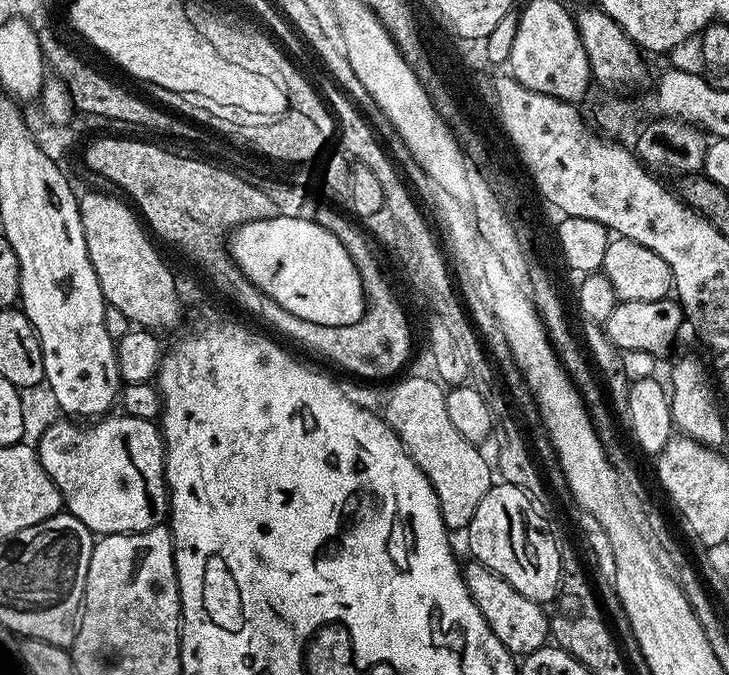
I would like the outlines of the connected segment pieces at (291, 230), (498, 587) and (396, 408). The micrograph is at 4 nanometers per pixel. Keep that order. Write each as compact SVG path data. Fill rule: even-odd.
M271 216L265 220L248 220L245 224L239 225L231 233L232 244L230 243L230 255L236 265L244 271L244 276L251 282L255 288L261 288L267 296L274 298L283 308L287 309L292 316L299 317L300 320L306 320L310 323L321 323L322 326L346 327L348 325L359 325L366 316L366 284L361 269L357 267L355 260L349 256L346 246L339 241L339 238L330 232L327 228L314 222L306 222L302 218L282 218L281 216Z
M472 562L472 565L463 569L464 581L478 610L486 618L490 630L506 646L513 657L523 658L529 656L534 650L545 647L550 640L550 616L538 602L526 598L526 594L518 594L506 578L496 572L491 572L485 564Z
M408 376L401 384L393 386L392 393L389 394L388 401L382 409L382 415L404 443L408 455L414 458L416 465L426 474L430 486L434 486L434 494L438 494L438 506L442 510L444 527L453 533L463 533L474 518L474 510L478 510L482 498L486 498L486 494L493 486L494 468L489 457L487 460L480 453L481 449L477 445L462 438L454 422L450 422L450 414L446 414L445 389L435 379L427 380L424 376Z

